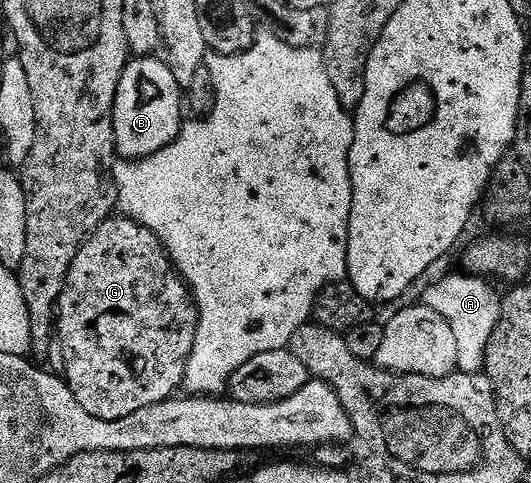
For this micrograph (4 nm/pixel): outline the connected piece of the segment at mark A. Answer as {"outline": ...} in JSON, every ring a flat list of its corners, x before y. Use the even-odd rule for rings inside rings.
{"outline":[[466,272,447,274,439,278,421,298,422,305,433,308,453,328,453,337,457,339,457,367,464,374,478,374,487,361,487,345,499,323,501,316,500,291,490,286,488,279]]}

